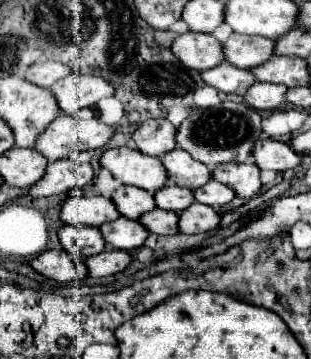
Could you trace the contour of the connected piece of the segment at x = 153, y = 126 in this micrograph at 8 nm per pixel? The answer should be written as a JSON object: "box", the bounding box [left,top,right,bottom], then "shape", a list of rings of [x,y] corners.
{"box":[132,118,176,156],"shape":[[[150,118],[140,124],[132,140],[140,152],[150,156],[164,156],[176,148],[176,126],[166,118]]]}

